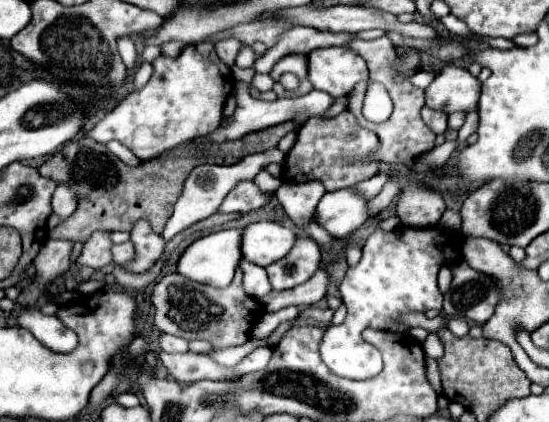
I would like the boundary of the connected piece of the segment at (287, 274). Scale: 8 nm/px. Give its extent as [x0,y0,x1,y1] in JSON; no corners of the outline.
[266,236,320,290]

